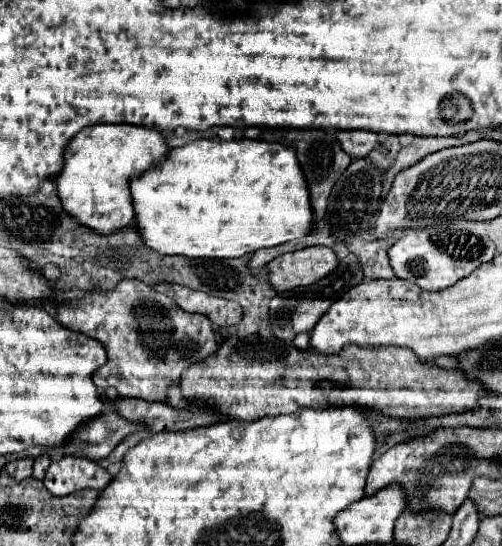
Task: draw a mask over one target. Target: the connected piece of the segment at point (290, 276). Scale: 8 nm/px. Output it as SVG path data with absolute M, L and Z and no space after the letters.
M305 247L293 253L283 253L273 259L267 267L269 283L275 291L289 291L301 285L313 285L327 277L339 259L333 249L327 247Z

